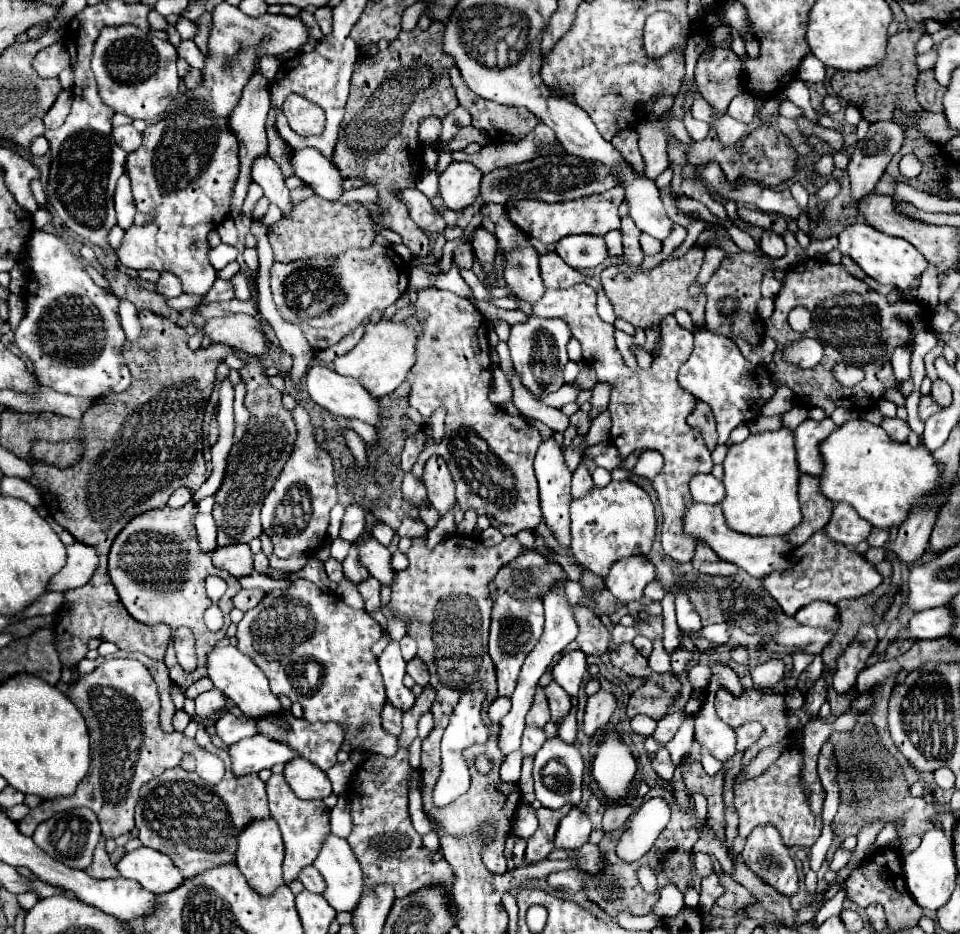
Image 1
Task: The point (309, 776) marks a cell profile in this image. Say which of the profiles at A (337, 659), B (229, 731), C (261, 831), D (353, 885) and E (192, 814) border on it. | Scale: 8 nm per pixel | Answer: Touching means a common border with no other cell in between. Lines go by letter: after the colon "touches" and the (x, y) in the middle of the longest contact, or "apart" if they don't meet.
A: apart
B: apart
C: apart
D: apart
E: apart

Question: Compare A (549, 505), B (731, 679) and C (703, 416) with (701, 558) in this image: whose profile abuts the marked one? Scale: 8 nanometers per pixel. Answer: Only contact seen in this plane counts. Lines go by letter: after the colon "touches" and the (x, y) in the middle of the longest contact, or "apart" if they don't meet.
A: apart
B: apart
C: apart

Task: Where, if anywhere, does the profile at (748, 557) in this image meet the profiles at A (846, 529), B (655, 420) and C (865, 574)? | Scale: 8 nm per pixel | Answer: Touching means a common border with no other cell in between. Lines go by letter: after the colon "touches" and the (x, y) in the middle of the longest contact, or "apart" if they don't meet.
A: apart
B: touches (682, 524)
C: touches (772, 570)

